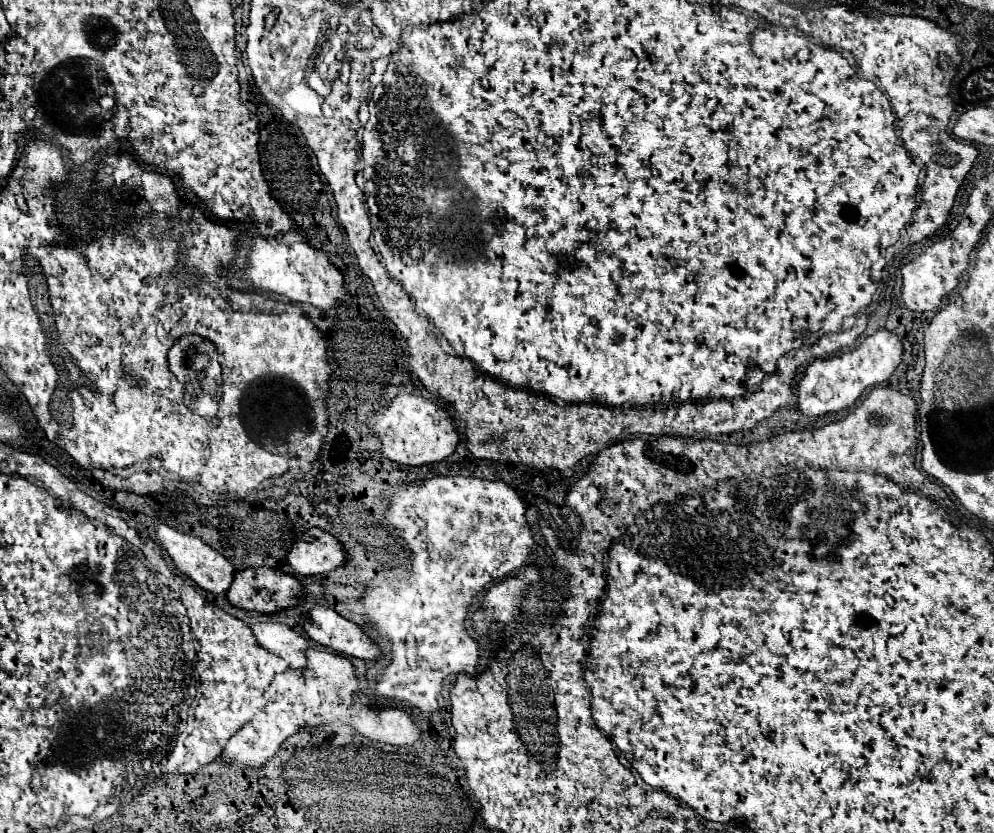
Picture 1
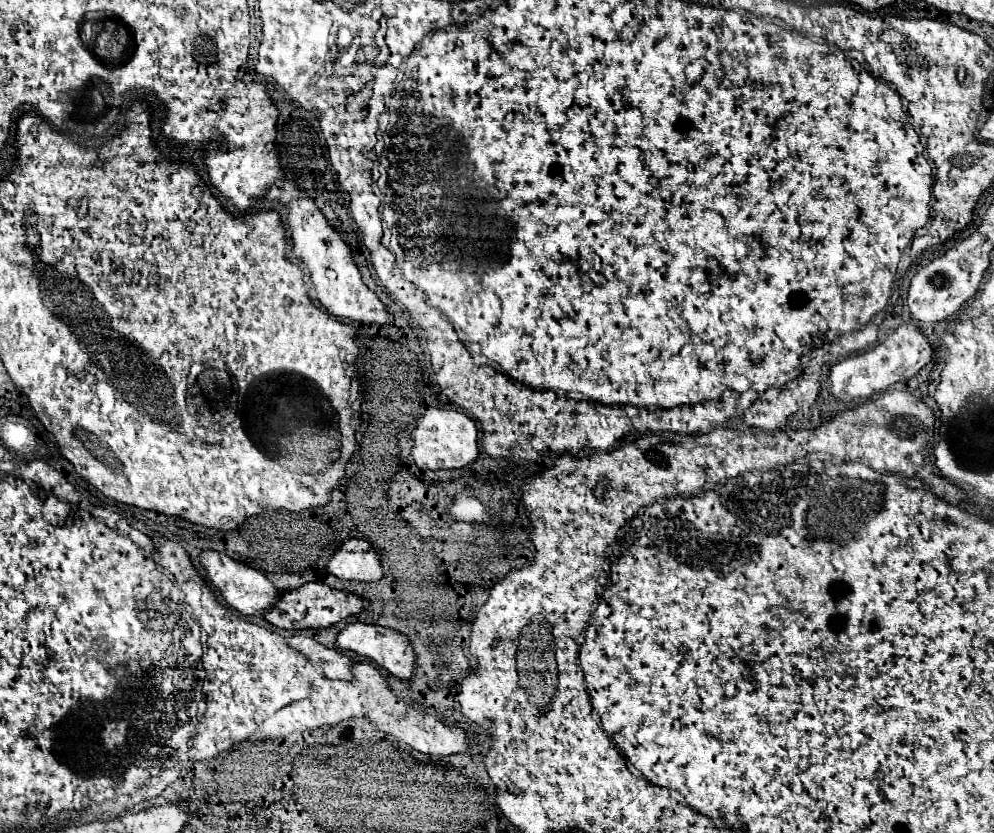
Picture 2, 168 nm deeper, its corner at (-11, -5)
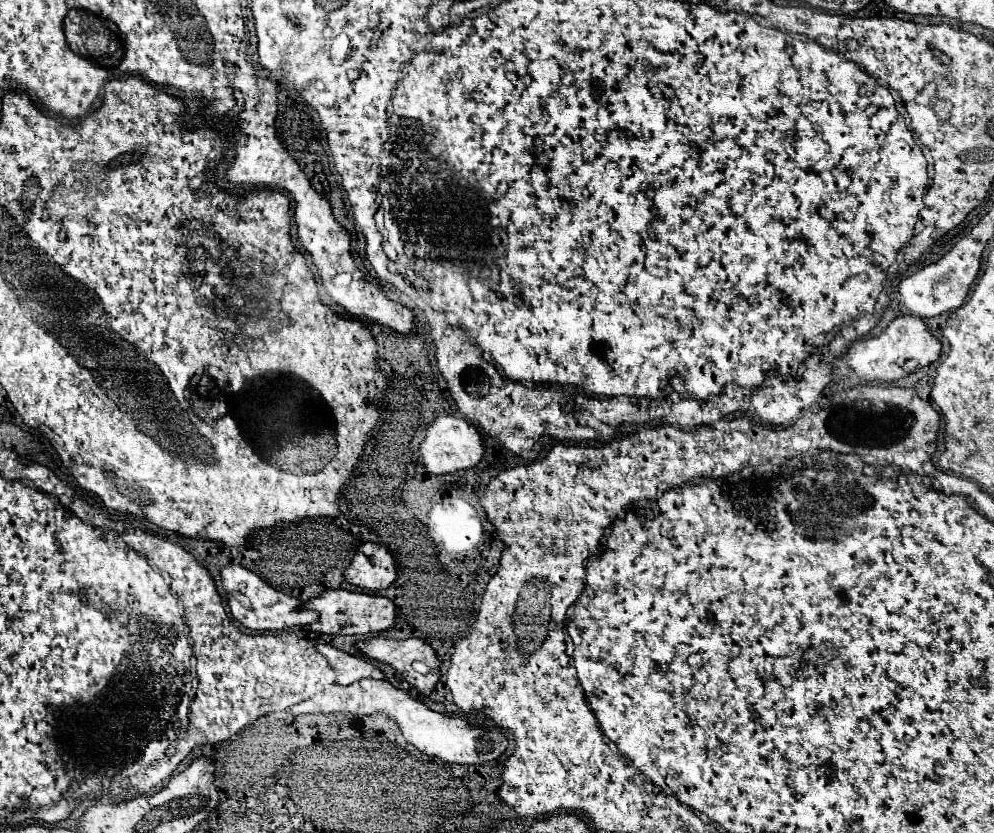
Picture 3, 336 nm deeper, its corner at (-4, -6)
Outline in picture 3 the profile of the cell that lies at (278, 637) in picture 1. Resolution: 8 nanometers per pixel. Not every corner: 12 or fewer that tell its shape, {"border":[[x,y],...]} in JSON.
{"border":[[330,644],[318,650],[332,662],[338,684],[360,678],[386,680],[364,656],[352,656]]}

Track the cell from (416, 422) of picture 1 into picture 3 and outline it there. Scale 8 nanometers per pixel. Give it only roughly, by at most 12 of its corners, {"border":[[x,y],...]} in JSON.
{"border":[[438,416],[420,446],[430,474],[476,466],[484,440],[474,424]]}

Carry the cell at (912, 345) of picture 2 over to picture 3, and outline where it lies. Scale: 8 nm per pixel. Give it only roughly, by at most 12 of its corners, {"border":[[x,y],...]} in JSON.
{"border":[[898,316],[880,336],[854,342],[860,378],[892,382],[904,362],[936,362],[942,342],[922,318]]}

